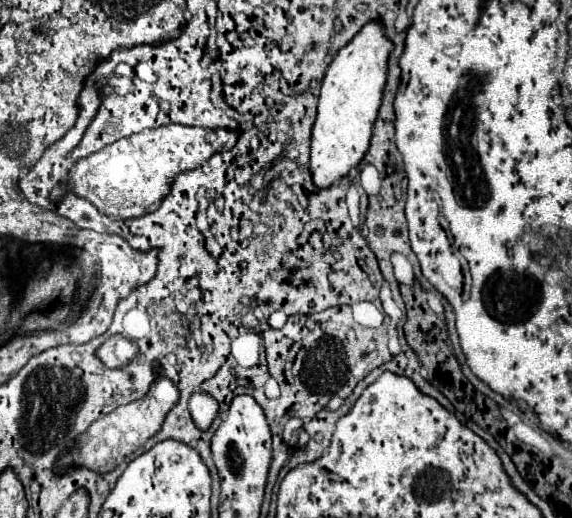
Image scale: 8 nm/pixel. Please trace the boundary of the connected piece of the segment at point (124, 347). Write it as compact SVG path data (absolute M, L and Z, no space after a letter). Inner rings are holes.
M113 335L97 349L97 357L107 367L115 369L115 367L125 367L125 363L129 363L137 355L137 351L139 347L135 341L129 341L123 335Z

